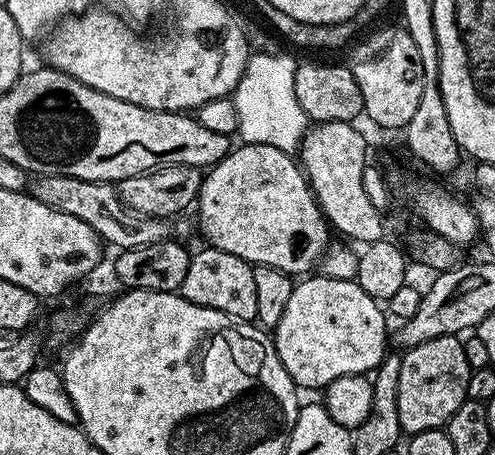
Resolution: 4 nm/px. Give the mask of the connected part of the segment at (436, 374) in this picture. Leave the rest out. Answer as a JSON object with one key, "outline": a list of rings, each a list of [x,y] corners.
{"outline":[[[457,336],[434,337],[422,345],[407,348],[402,355],[402,373],[398,377],[398,411],[404,432],[409,436],[414,436],[420,431],[434,431],[447,425],[450,417],[458,413],[458,409],[468,398],[466,385],[472,372],[471,365],[466,361],[463,342]]]}

